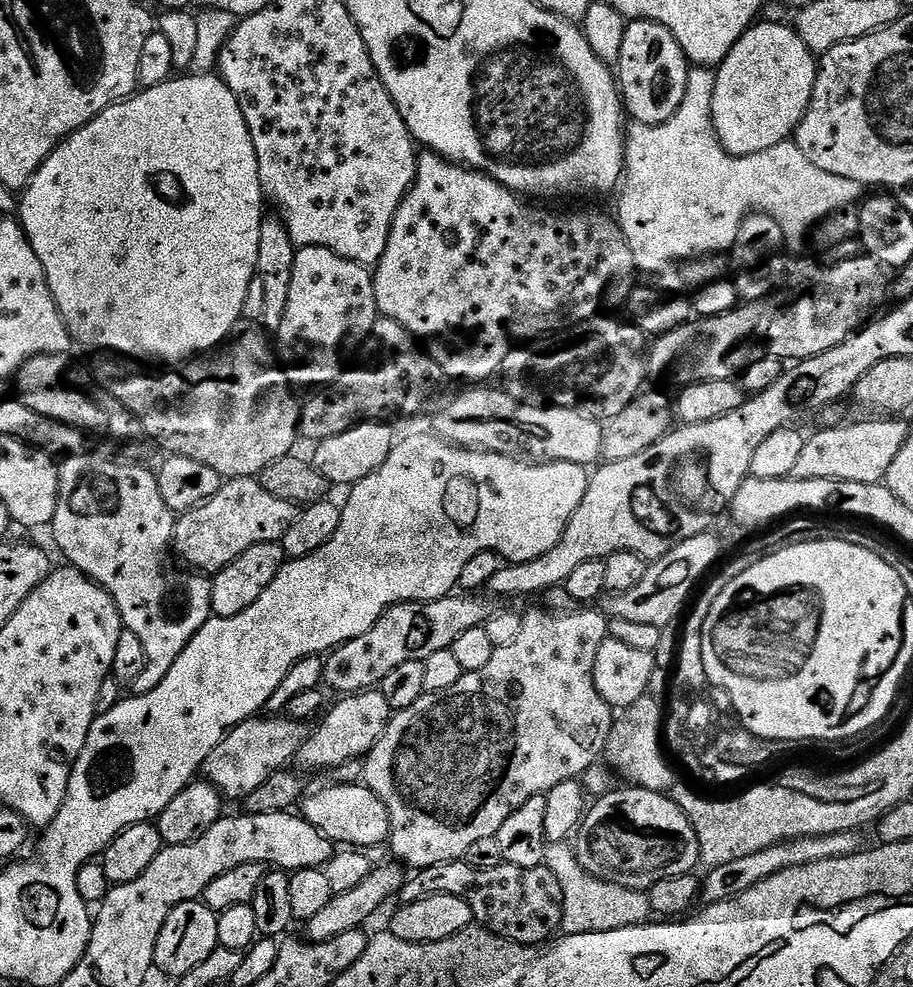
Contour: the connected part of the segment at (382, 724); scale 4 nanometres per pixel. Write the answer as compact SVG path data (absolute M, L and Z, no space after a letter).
M378 690L348 694L337 700L340 701L333 706L332 713L330 708L327 715L315 725L317 728L311 729L306 743L300 747L298 764L302 767L335 770L339 764L367 757L368 751L388 729L388 722L394 715L386 698L382 698Z

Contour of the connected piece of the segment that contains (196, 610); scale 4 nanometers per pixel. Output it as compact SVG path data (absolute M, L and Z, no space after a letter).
M69 456L59 465L60 497L58 510L50 525L50 533L56 539L60 552L69 565L75 566L101 584L114 598L120 611L121 625L133 632L146 650L146 666L142 674L130 685L137 696L144 696L170 674L170 666L178 662L178 654L202 630L202 626L213 615L212 580L207 575L192 570L179 572L168 565L168 552L173 551L172 539L176 533L177 517L162 499L158 490L157 473L136 464L115 464L100 456Z

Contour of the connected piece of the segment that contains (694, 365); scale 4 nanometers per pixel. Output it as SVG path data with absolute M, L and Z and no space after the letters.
M867 254L859 255L838 261L833 268L816 268L797 284L789 288L781 287L764 300L753 300L721 316L697 319L655 337L646 352L647 375L657 376L660 380L677 380L680 386L703 380L731 380L739 377L755 360L767 355L785 362L795 362L838 346L877 311L875 308L890 292L890 280L884 277L885 269L880 261L873 260Z

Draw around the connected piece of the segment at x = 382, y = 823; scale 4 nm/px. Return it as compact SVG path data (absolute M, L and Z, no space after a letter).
M363 783L332 784L321 792L305 795L302 815L310 826L317 828L336 846L351 846L356 850L372 850L375 844L389 839L392 827L384 803Z

